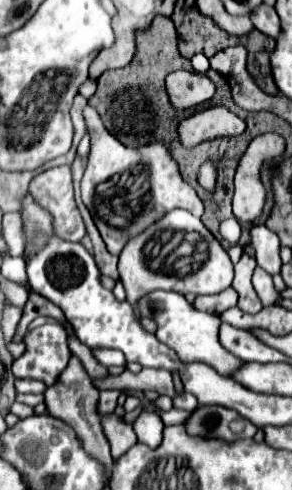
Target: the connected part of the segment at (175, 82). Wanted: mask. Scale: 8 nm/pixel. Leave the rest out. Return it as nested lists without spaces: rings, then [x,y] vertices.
[[[175,71],[165,79],[172,106],[176,109],[193,109],[203,101],[209,101],[215,93],[215,85],[207,75],[195,71]]]

